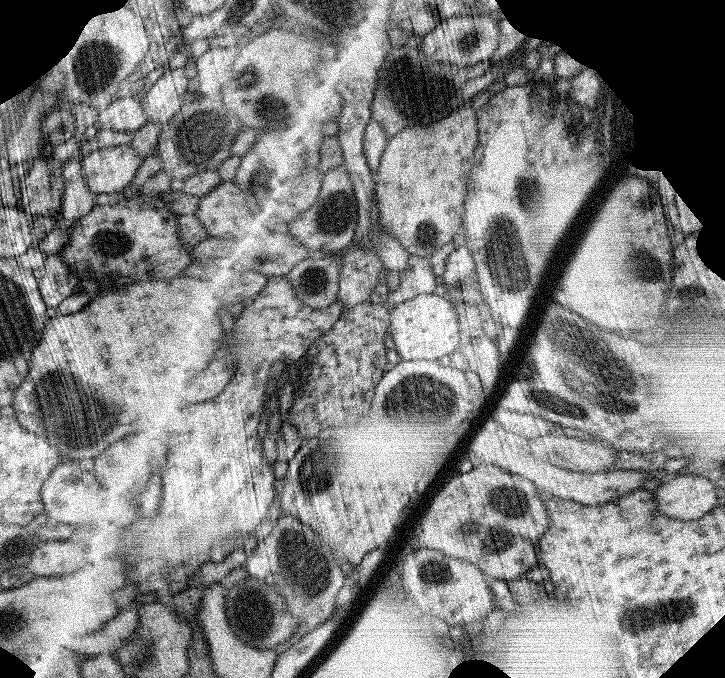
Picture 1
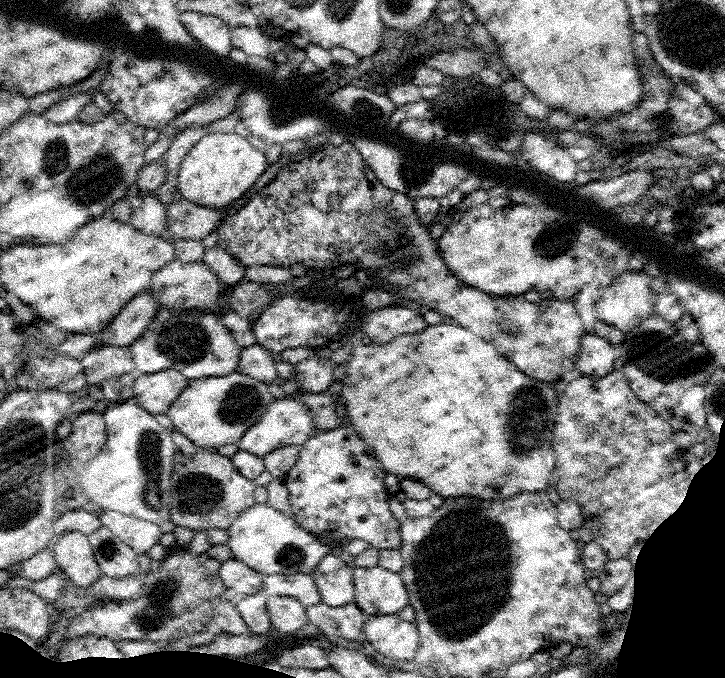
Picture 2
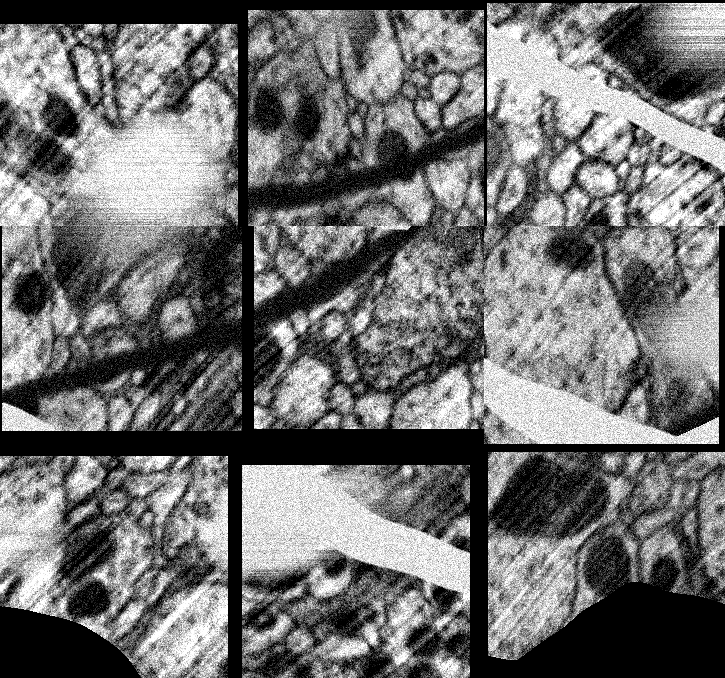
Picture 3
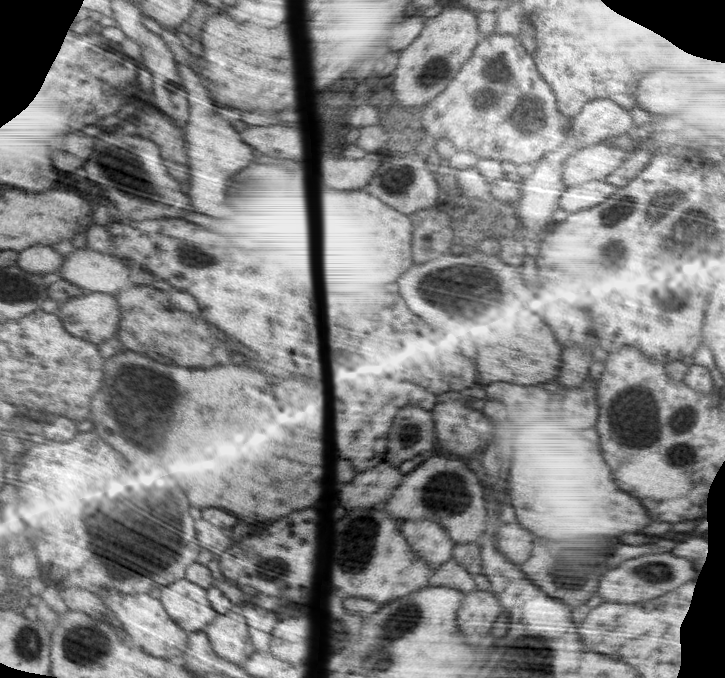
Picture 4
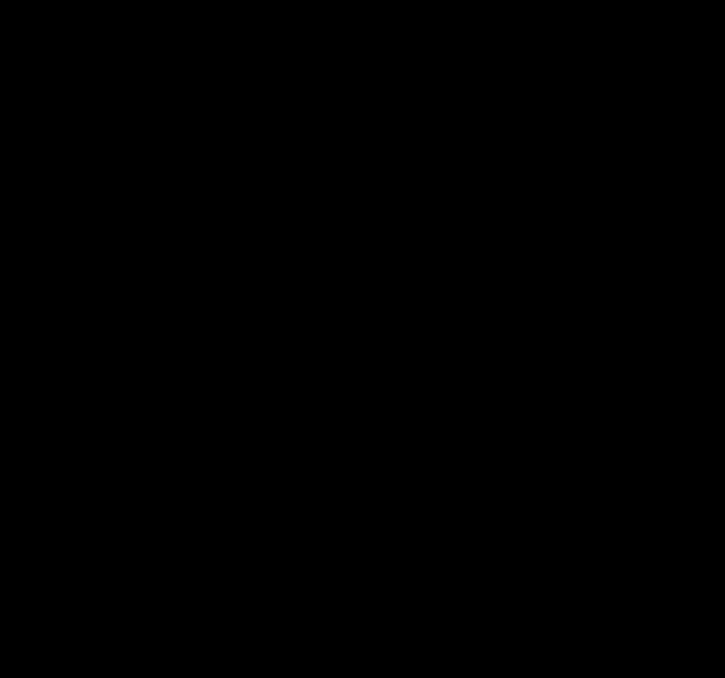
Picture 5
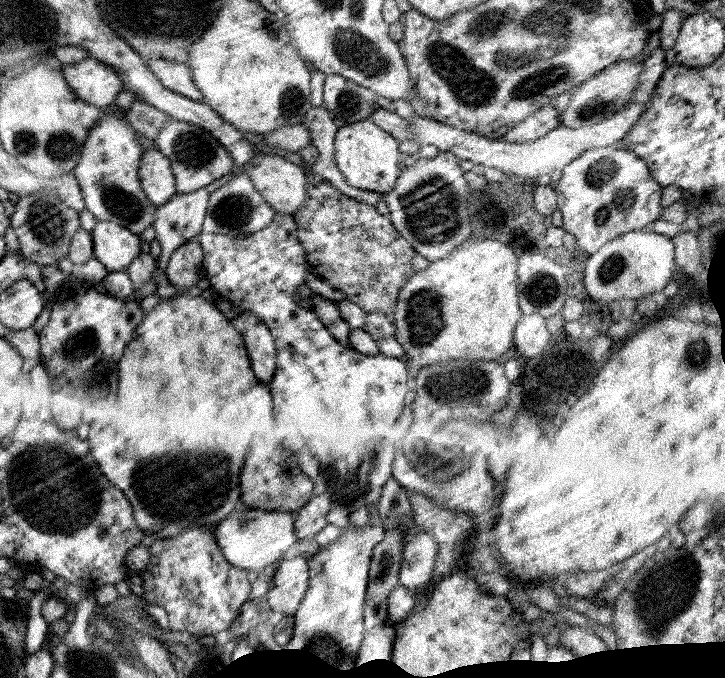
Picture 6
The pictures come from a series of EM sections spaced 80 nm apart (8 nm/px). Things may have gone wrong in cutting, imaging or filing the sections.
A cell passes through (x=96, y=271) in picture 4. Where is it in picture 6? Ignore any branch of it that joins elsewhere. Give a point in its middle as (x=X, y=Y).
(x=307, y=522)

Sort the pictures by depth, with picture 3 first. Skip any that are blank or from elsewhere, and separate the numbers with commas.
3, 2, 4, 1, 6

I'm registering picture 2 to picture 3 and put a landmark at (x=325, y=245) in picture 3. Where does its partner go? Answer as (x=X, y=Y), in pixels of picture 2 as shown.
(x=362, y=384)

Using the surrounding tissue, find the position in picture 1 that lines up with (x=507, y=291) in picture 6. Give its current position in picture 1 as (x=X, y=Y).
(x=391, y=513)

